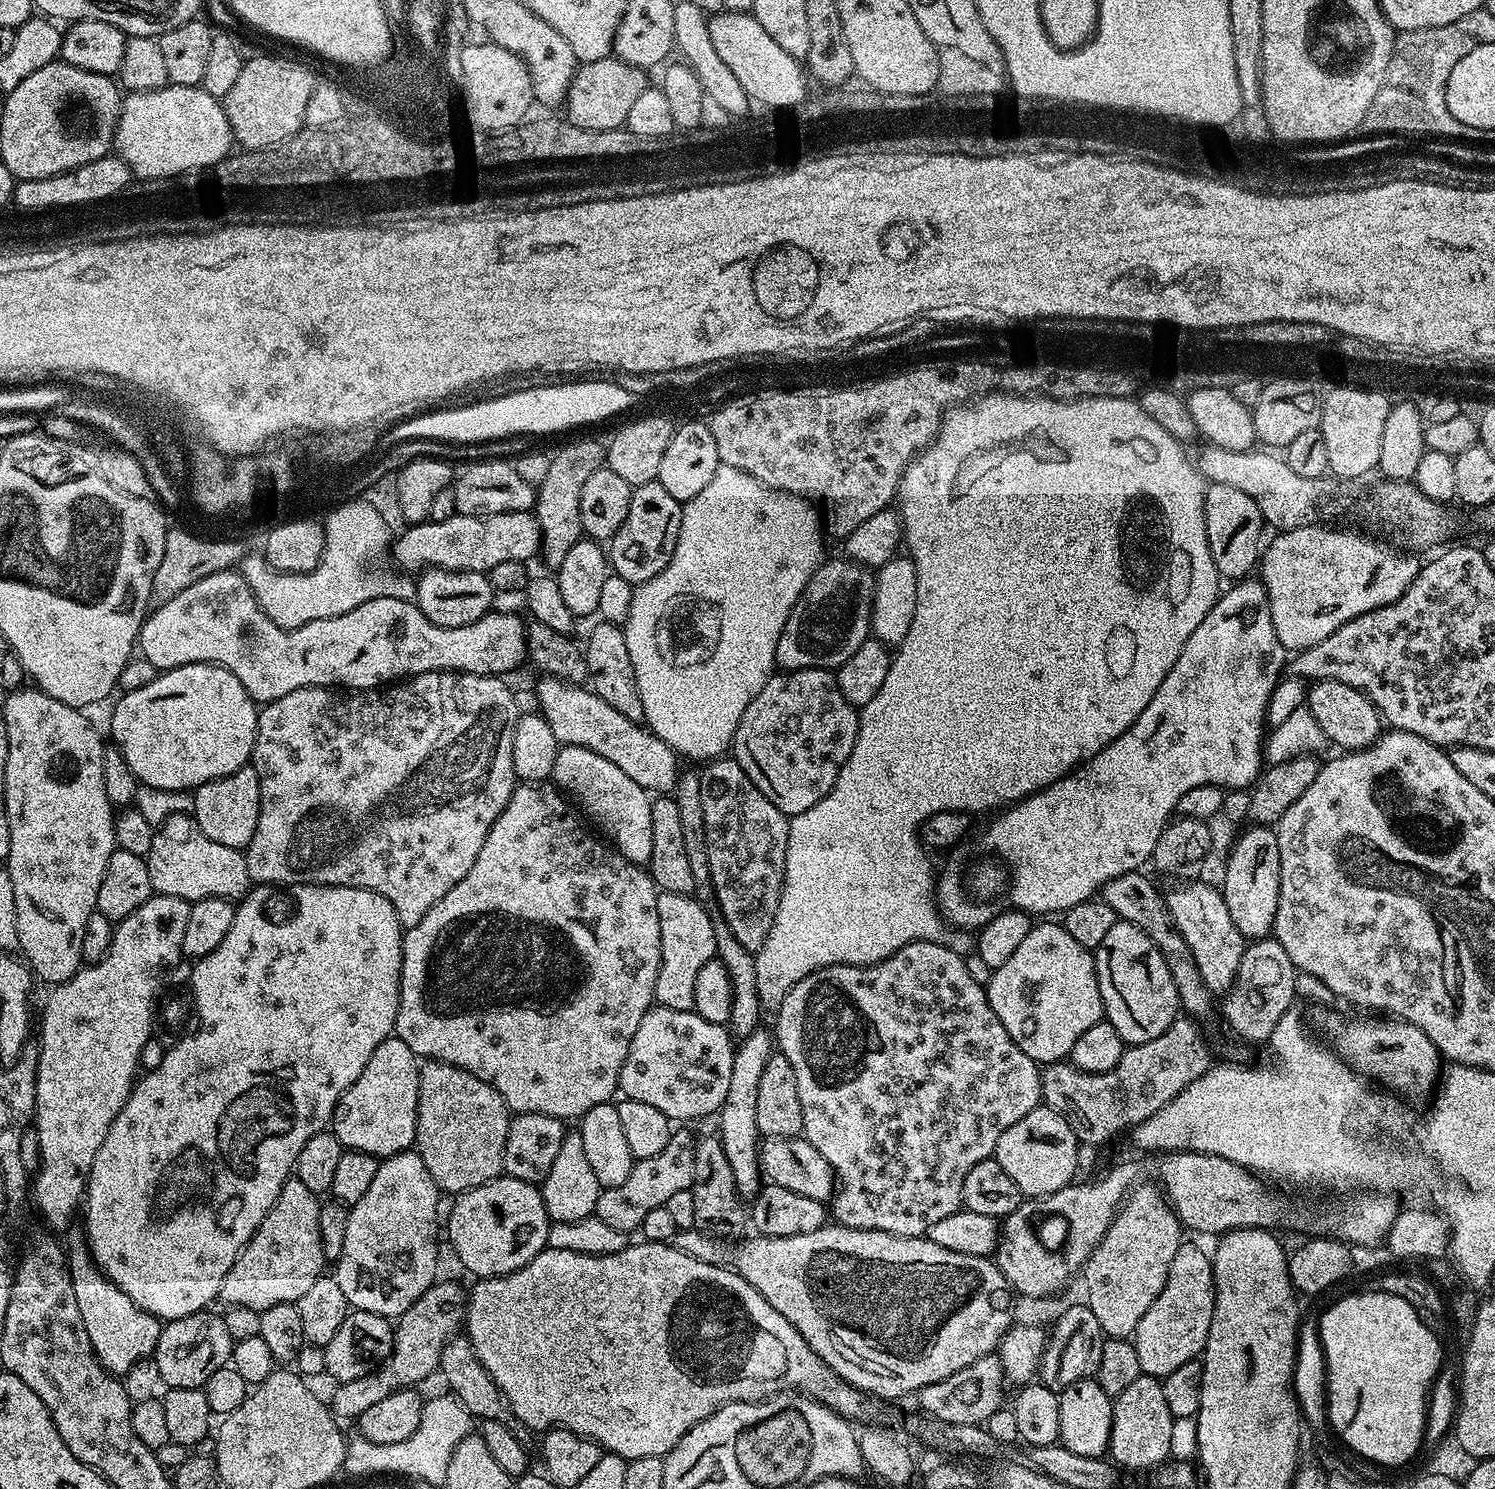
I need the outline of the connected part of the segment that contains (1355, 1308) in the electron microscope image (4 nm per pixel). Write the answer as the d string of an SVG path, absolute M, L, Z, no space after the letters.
M1383 1290L1348 1296L1332 1304L1318 1320L1327 1364L1328 1423L1348 1448L1376 1464L1404 1464L1425 1443L1425 1407L1429 1389L1442 1367L1440 1340L1418 1318L1414 1306Z

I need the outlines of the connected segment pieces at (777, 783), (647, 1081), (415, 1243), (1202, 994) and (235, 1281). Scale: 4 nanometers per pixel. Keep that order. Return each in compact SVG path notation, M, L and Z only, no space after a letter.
M829 669L781 671L771 676L766 686L758 690L754 702L746 706L734 730L730 752L738 766L746 770L750 782L754 782L754 786L758 786L758 790L762 790L762 794L766 794L780 812L791 818L802 814L802 810L810 810L810 806L821 800L830 786L834 786L838 770L850 758L850 750L854 750L859 725L858 709L842 698L842 690L838 690L835 675Z
M653 1006L644 1013L642 1022L638 1022L638 1034L630 1042L626 1062L622 1062L619 1091L629 1100L646 1102L662 1110L673 1122L696 1120L699 1116L719 1113L726 1102L726 1090L730 1087L730 1070L734 1070L733 1037L723 1024L706 1022L695 1010L683 1012Z
M415 1150L399 1152L380 1160L378 1174L374 1174L374 1182L370 1182L370 1187L366 1189L366 1194L362 1194L362 1198L358 1198L358 1202L351 1205L348 1221L346 1222L346 1238L342 1241L342 1254L334 1262L334 1268L336 1268L334 1269L334 1275L338 1282L338 1287L342 1289L342 1294L346 1294L346 1302L355 1311L369 1312L375 1316L383 1316L385 1318L399 1318L403 1312L410 1310L410 1306L414 1306L414 1302L418 1302L418 1298L425 1290L432 1287L437 1279L436 1219L440 1216L440 1199L442 1199L440 1187L436 1185L434 1178L430 1178L430 1170L426 1170L426 1162L422 1162L419 1152Z
M1143 871L1127 872L1110 882L1106 882L1102 889L1102 898L1110 910L1119 919L1138 926L1138 930L1145 932L1158 946L1162 958L1166 958L1166 966L1170 970L1170 978L1174 978L1174 990L1178 990L1180 1007L1191 1019L1203 1022L1212 1012L1213 993L1202 982L1202 974L1198 974L1198 966L1194 962L1194 954L1190 954L1190 946L1182 938L1182 934L1172 921L1168 906L1162 892L1159 892L1150 881L1144 877Z
M289 1178L282 1186L272 1209L257 1226L256 1233L249 1238L247 1246L236 1256L236 1261L230 1266L226 1278L222 1278L219 1299L221 1301L224 1299L225 1305L249 1308L259 1313L270 1310L272 1306L278 1306L280 1303L295 1304L300 1300L302 1294L306 1294L306 1290L314 1286L314 1282L326 1267L318 1230L320 1206L321 1201L317 1193L306 1190L306 1186L302 1186L300 1180Z

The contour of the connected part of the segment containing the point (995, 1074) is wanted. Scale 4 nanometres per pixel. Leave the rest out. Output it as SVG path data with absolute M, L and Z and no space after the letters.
M919 940L913 944L902 946L893 956L887 956L881 964L864 964L860 968L853 964L835 964L834 966L826 966L825 968L815 968L809 976L802 978L802 982L795 984L784 995L782 1006L774 1014L774 1020L776 1020L774 1040L778 1045L779 1055L785 1056L790 1062L790 1066L794 1066L794 1078L798 1078L798 1102L802 1102L802 1122L804 1123L803 1139L808 1140L810 1146L814 1146L814 1150L818 1150L818 1154L822 1154L822 1158L826 1158L830 1162L832 1169L836 1171L836 1183L838 1187L830 1201L830 1216L837 1224L844 1224L848 1228L857 1228L858 1230L889 1232L890 1234L898 1234L899 1236L925 1235L930 1230L930 1226L934 1226L934 1222L942 1222L942 1218L950 1218L950 1214L961 1211L962 1182L966 1182L966 1174L970 1174L970 1170L975 1164L989 1159L995 1153L998 1146L998 1138L1001 1134L1010 1126L1014 1126L1014 1122L1018 1122L1018 1118L1026 1118L1026 1114L1030 1114L1030 1110L1041 1107L1041 1065L1037 1064L1035 1060L1031 1060L1026 1054L1022 1054L1022 1050L1018 1050L1018 1046L1012 1041L1010 1034L1006 1034L1006 1026L1002 1026L1002 1022L998 1022L998 1014L994 1014L994 1010L990 1006L985 985L981 981L979 984L972 977L972 972L968 969L968 964L964 960L967 959L961 953L950 950L945 944L935 944L934 942Z

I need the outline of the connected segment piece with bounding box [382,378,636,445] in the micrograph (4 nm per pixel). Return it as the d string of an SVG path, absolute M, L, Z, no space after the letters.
M596 378L580 380L577 384L548 384L545 388L524 388L521 392L508 392L493 400L464 404L461 408L441 407L439 410L421 411L388 428L382 440L385 445L397 444L403 440L478 442L497 440L503 436L527 437L528 432L564 432L579 424L596 424L599 420L608 420L635 402L635 396L629 391L619 388L617 383L608 387L606 380L603 384L598 383Z

